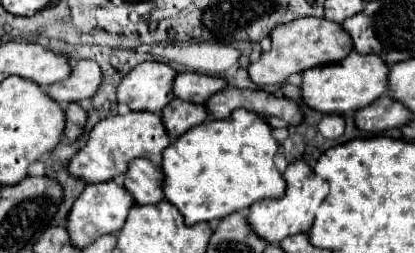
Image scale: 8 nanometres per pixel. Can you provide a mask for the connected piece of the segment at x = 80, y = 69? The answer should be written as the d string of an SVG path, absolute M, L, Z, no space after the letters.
M79 61L73 65L73 71L69 79L53 83L47 87L47 93L61 105L83 101L95 95L99 89L99 83L103 81L103 71L99 71L97 63L91 61Z

